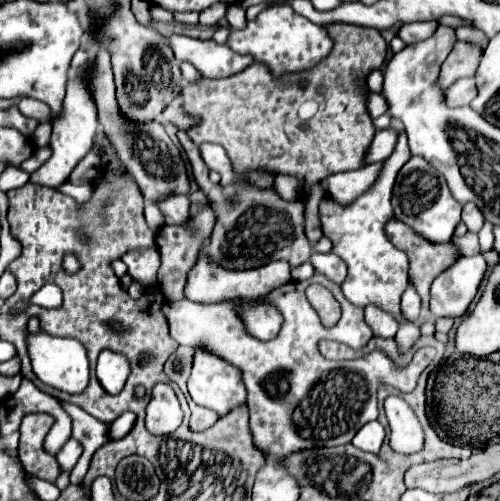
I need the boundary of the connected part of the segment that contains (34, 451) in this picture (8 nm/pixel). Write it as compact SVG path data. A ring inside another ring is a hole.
M28 414L20 424L20 460L30 476L54 482L60 474L55 456L46 454L44 438L50 430L48 414Z

